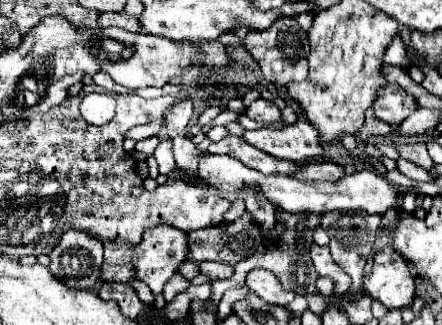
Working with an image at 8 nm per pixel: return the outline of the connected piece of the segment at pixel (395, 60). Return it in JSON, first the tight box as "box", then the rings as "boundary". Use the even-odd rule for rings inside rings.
{"box":[385,35,411,67],"boundary":[[[395,35],[395,39],[391,39],[391,47],[387,47],[387,51],[385,51],[385,63],[403,65],[403,67],[411,65],[411,63],[407,63],[405,43],[401,41],[401,35]]]}

